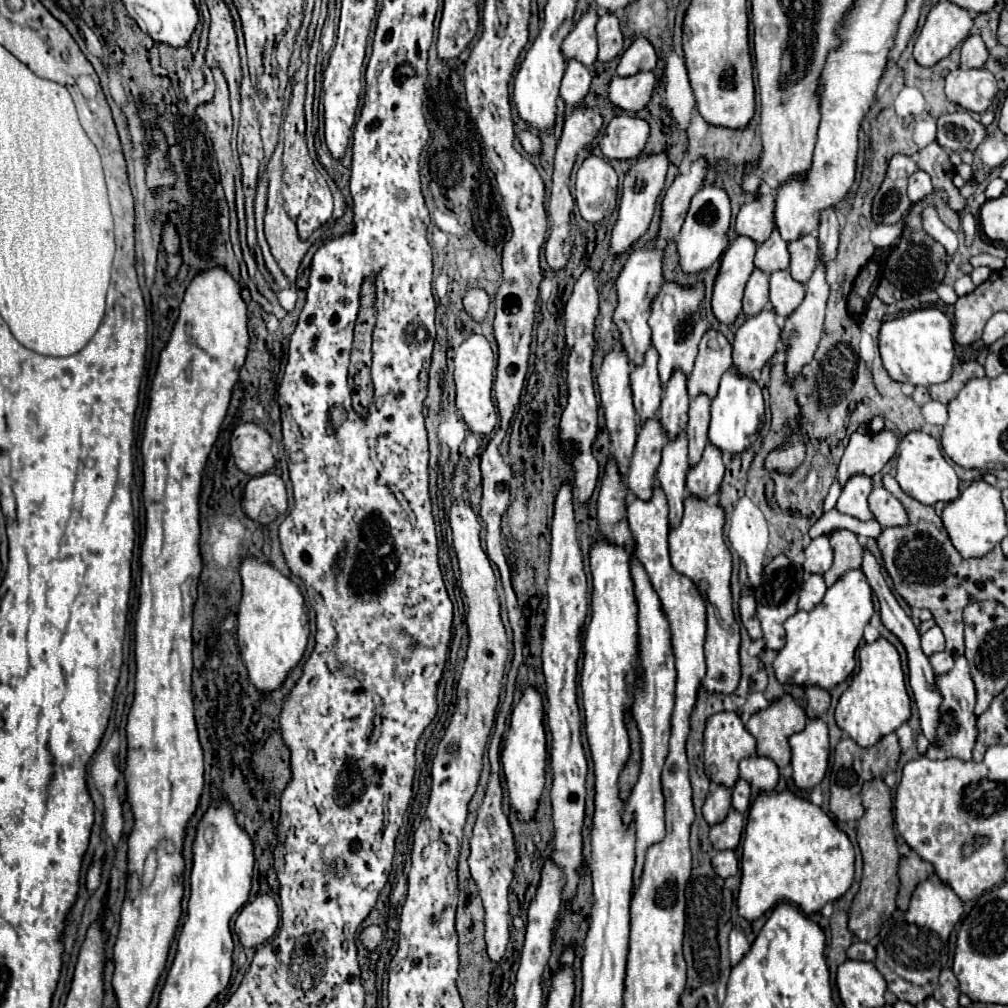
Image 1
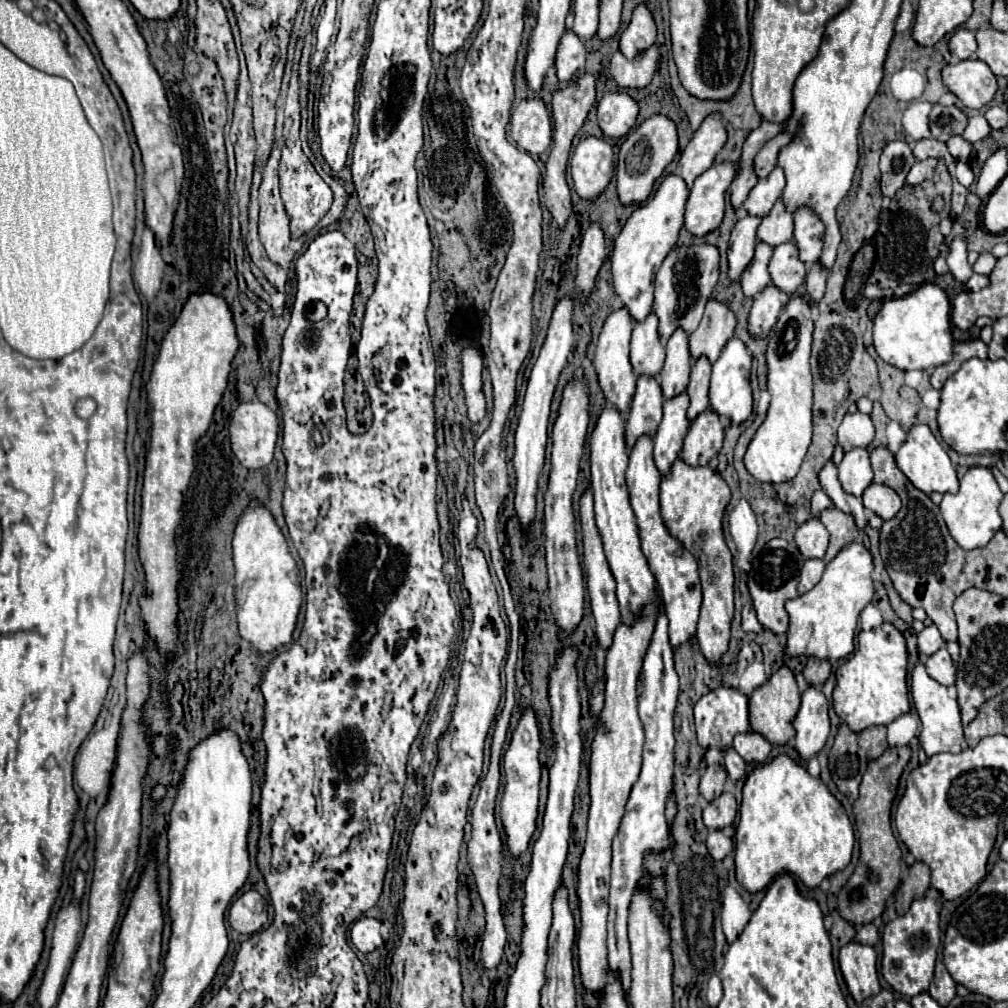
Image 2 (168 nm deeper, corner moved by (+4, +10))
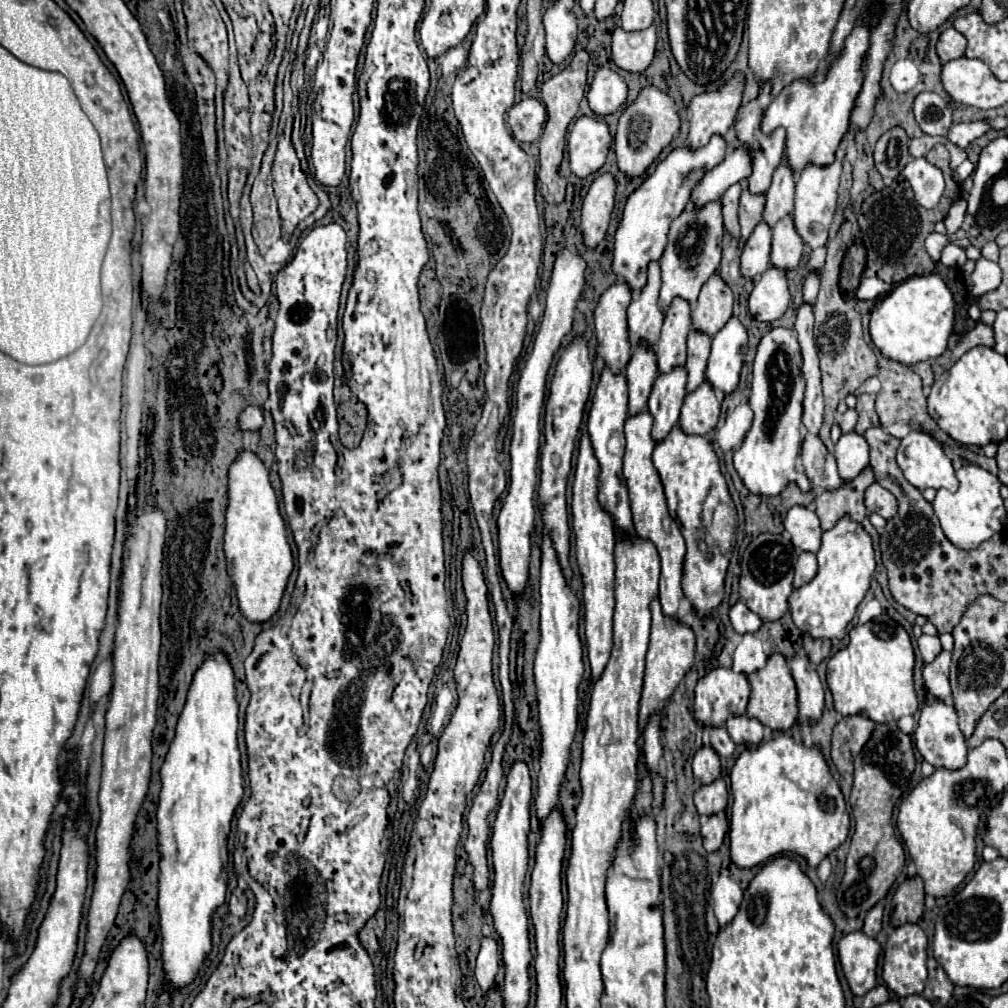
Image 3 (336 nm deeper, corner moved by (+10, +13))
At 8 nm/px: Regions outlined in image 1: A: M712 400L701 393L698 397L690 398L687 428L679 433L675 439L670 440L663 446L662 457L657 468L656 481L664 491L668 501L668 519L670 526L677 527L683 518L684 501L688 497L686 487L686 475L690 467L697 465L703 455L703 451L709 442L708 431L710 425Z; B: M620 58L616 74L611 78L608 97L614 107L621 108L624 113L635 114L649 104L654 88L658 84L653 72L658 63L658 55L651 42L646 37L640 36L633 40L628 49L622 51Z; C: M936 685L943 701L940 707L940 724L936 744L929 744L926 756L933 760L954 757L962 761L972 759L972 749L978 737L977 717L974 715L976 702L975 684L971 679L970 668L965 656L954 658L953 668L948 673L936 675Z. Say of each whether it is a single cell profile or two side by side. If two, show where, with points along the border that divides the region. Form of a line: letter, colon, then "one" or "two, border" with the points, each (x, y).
A: two, border (684, 430), (687, 437), (687, 455), (690, 466)
B: two, border (652, 70), (635, 72), (629, 76), (616, 74)
C: one

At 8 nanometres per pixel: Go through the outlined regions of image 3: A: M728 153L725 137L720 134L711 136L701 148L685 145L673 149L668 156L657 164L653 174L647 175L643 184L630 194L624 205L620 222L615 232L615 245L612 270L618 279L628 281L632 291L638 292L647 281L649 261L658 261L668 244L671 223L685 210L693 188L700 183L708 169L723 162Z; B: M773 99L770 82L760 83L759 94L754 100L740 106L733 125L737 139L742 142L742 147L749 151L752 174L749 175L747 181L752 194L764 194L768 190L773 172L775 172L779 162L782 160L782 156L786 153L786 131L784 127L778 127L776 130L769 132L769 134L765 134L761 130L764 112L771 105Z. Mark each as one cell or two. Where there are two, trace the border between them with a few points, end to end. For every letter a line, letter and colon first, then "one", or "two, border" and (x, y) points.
A: one
B: one

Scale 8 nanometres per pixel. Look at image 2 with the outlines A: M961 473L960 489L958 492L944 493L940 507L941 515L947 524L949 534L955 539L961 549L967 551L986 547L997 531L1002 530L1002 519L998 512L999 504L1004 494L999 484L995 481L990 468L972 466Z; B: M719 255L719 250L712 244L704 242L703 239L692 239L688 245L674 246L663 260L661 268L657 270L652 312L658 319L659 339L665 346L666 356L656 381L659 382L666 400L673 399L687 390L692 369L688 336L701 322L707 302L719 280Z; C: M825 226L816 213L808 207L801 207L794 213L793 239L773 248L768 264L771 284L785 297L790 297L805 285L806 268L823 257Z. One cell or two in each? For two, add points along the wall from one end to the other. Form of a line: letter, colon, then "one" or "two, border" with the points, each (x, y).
A: one
B: two, border (687, 336), (681, 329), (676, 329), (666, 341), (665, 346)
C: two, border (792, 239), (798, 258), (806, 267)

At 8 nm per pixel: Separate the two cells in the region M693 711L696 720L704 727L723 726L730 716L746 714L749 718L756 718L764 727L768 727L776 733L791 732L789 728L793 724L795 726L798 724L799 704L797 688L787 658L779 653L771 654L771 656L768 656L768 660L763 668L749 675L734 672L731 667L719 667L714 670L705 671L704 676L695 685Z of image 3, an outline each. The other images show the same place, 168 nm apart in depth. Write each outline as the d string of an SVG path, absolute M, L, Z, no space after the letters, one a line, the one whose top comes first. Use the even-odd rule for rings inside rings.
M771 654L763 668L748 675L751 693L746 708L746 716L756 718L776 733L791 732L789 728L797 726L799 719L798 693L788 664L787 658L783 654Z
M731 667L705 671L694 689L693 711L696 720L704 727L723 726L730 716L746 714L750 693L751 687L746 674L734 672Z

